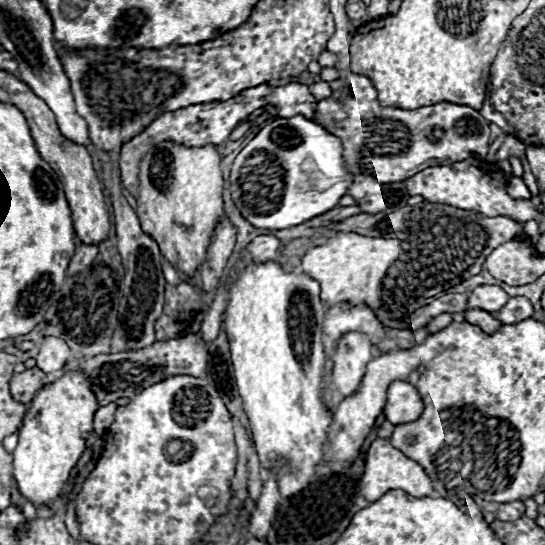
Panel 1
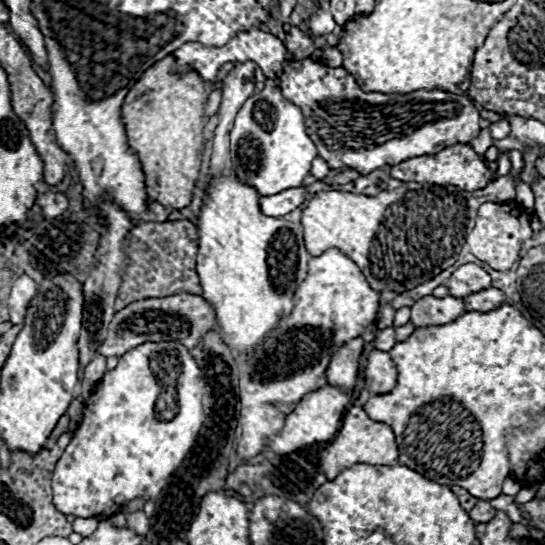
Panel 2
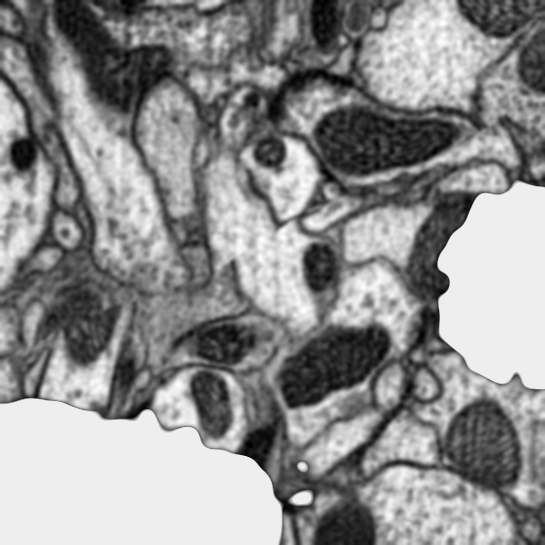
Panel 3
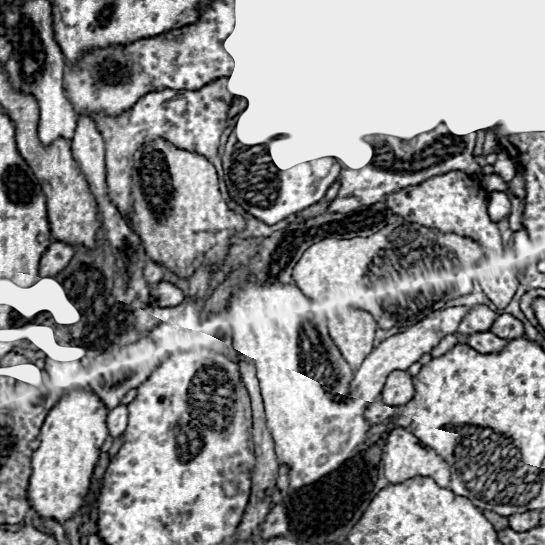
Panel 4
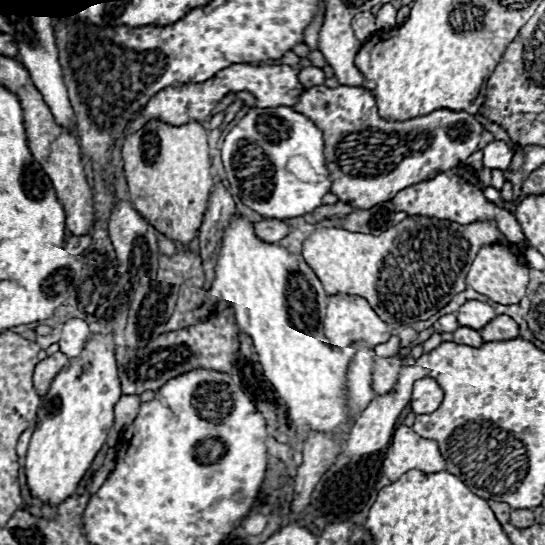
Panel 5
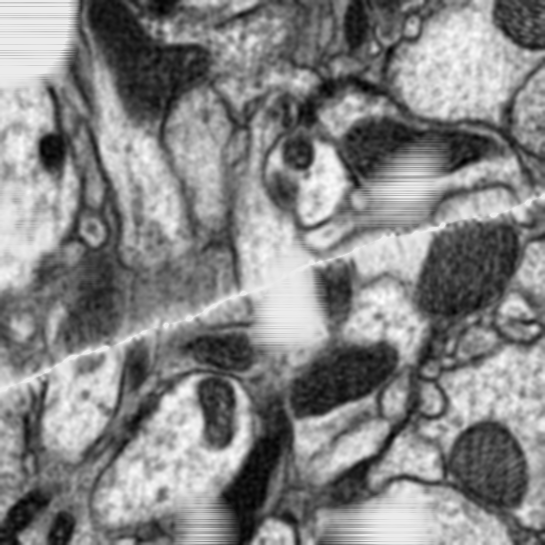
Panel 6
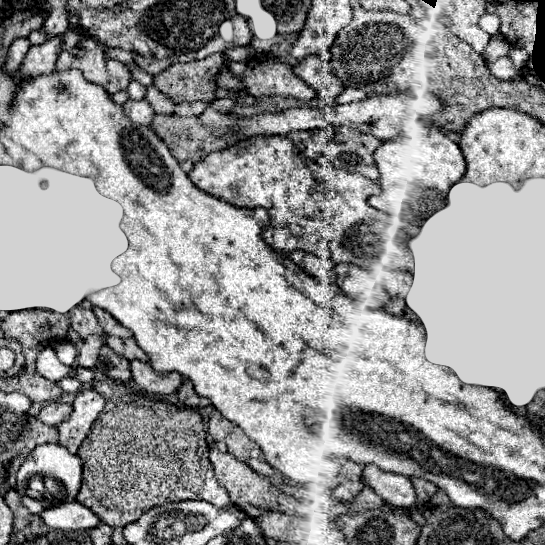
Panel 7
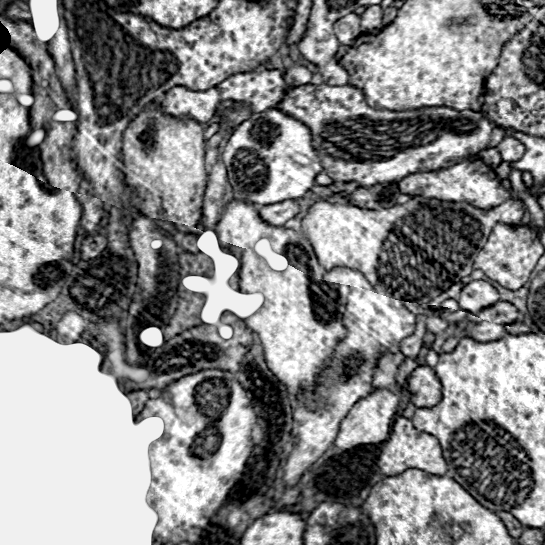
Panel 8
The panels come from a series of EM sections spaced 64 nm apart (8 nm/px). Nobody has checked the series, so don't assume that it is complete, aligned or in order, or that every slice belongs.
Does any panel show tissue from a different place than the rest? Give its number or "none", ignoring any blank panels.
7

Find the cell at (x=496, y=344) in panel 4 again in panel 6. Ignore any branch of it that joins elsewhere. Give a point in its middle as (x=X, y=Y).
(x=476, y=342)

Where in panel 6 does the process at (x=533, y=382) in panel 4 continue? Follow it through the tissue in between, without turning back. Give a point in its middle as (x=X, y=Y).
(x=532, y=398)

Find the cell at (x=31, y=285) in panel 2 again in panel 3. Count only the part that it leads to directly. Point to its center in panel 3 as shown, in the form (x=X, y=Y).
(x=35, y=315)

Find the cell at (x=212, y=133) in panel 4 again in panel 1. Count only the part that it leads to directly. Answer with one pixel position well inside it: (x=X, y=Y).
(x=205, y=124)

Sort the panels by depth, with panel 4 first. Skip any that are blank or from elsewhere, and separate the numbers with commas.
4, 1, 5, 8, 2, 6, 3

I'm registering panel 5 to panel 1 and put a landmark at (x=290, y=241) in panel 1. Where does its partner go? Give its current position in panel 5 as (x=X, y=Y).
(x=286, y=234)

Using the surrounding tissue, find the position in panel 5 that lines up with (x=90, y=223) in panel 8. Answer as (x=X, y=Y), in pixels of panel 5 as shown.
(x=76, y=221)

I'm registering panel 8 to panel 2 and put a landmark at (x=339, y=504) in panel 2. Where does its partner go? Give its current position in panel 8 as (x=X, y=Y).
(x=392, y=500)

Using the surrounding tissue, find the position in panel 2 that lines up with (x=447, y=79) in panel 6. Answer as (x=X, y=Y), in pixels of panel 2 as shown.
(x=404, y=47)

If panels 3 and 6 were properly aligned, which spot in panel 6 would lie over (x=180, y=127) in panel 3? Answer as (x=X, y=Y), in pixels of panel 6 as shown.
(x=209, y=127)

